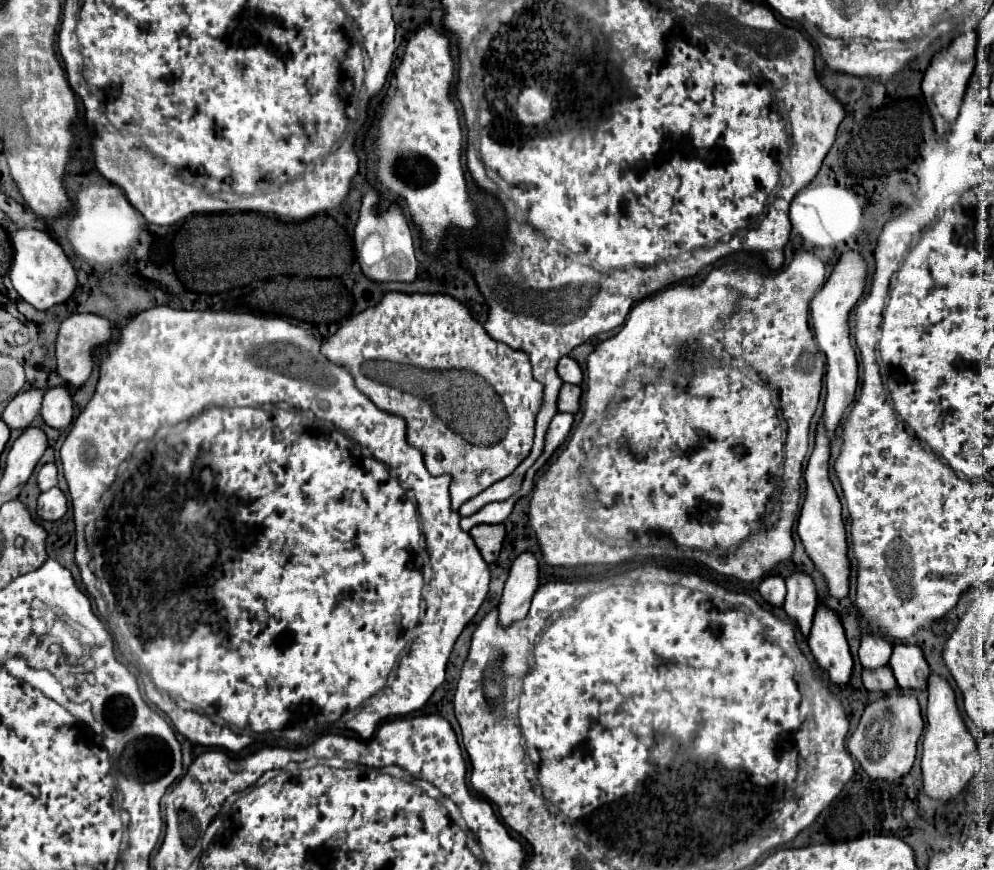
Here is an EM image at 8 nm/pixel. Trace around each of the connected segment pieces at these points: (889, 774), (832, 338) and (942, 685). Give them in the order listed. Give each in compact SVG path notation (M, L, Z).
M888 695L864 709L864 715L848 741L850 755L860 763L864 773L874 781L898 781L908 775L916 759L916 743L922 735L924 721L914 695Z
M846 251L836 263L830 279L820 289L820 293L812 299L812 325L816 331L818 347L826 355L826 401L824 401L824 427L830 439L830 447L834 445L836 431L842 425L842 415L854 401L856 383L858 383L858 363L854 349L850 345L850 329L848 329L848 313L860 299L864 291L866 279L866 263L858 251Z
M930 675L928 685L928 711L926 711L926 733L922 741L922 785L930 799L948 801L956 797L964 785L974 777L978 747L956 707L956 697L950 685L940 675Z

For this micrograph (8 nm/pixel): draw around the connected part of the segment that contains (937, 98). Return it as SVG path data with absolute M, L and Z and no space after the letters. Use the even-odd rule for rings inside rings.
M962 33L958 39L950 43L950 47L938 55L934 55L924 79L922 79L922 95L930 109L930 117L934 123L934 131L948 135L950 125L960 113L962 97L968 85L968 79L976 67L976 33Z

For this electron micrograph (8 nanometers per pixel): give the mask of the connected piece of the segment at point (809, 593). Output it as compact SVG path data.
M792 573L786 579L786 587L788 587L788 595L784 601L784 611L798 625L806 641L812 629L812 619L818 605L814 583L806 573Z

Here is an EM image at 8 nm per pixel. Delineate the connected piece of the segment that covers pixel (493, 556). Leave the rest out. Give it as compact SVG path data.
M476 525L470 529L470 535L480 551L480 555L484 557L486 563L494 563L498 559L498 553L502 549L502 541L504 541L504 525Z

